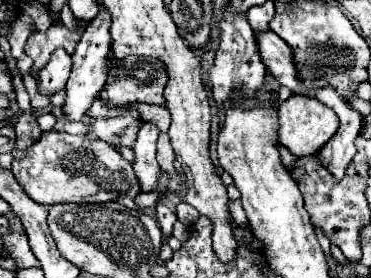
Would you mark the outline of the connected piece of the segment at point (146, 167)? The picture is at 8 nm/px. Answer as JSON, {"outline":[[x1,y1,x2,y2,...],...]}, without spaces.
{"outline":[[144,122,136,144,134,144,134,172,140,182,140,194,144,192,154,192,158,188,158,178,160,178,160,166,156,162,156,140,158,140,160,130,152,122]]}

